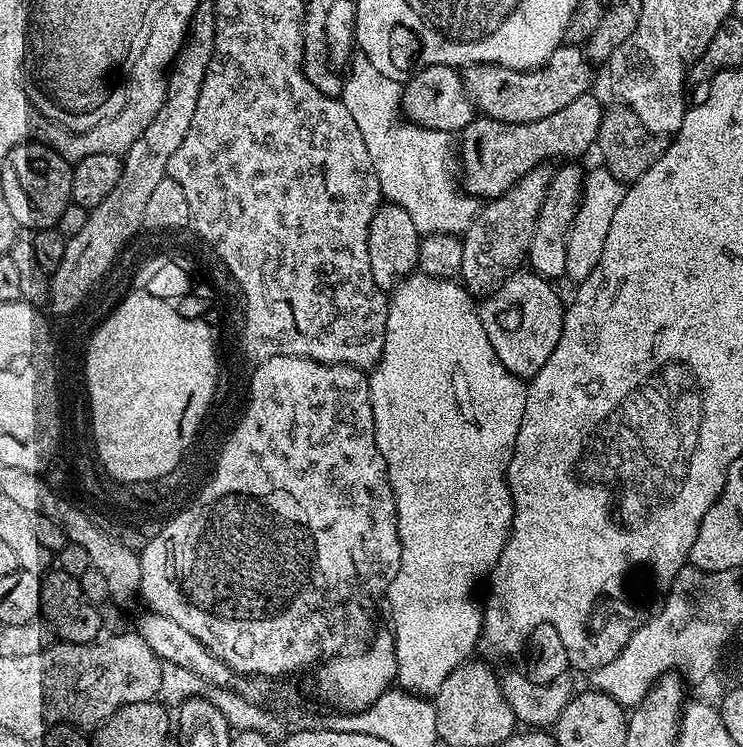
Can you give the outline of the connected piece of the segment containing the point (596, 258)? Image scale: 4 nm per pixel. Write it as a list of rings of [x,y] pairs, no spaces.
[[[603,166],[589,171],[584,178],[583,192],[580,196],[580,204],[577,206],[577,214],[573,224],[569,228],[566,242],[566,276],[573,282],[585,280],[602,262],[602,250],[606,246],[606,234],[610,234],[610,222],[614,222],[614,213],[618,206],[622,206],[622,198],[626,191],[626,184],[615,171]]]

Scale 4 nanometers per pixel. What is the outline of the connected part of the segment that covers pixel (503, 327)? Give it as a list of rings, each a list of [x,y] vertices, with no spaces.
[[[517,270],[479,305],[480,321],[486,338],[490,338],[490,346],[494,346],[502,364],[515,376],[536,376],[546,366],[546,358],[554,354],[558,338],[562,338],[566,308],[551,286],[549,279],[533,270]]]

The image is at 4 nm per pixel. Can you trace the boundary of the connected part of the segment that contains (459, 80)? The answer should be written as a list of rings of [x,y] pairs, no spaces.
[[[431,64],[412,73],[403,85],[400,107],[403,115],[411,123],[430,130],[442,130],[443,132],[451,132],[453,134],[463,133],[464,128],[470,126],[470,122],[477,119],[478,116],[477,106],[470,98],[470,94],[464,85],[461,69],[450,64]]]

